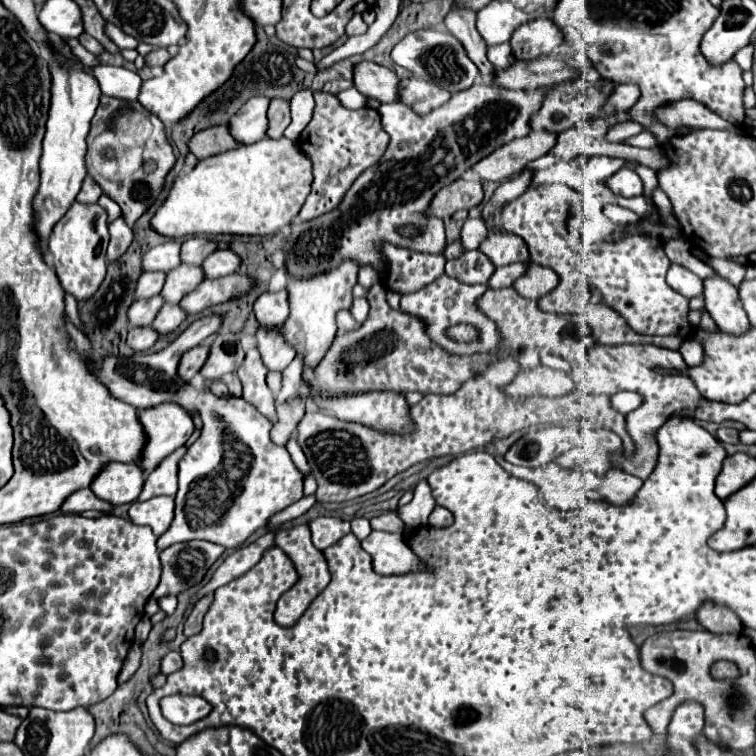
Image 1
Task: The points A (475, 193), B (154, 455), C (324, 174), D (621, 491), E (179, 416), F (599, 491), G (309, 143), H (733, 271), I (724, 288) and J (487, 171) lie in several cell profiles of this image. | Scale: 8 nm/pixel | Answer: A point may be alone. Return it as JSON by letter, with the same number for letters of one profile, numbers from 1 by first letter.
{"A":1,"B":2,"C":3,"D":4,"E":2,"F":4,"G":3,"H":5,"I":6,"J":7}

